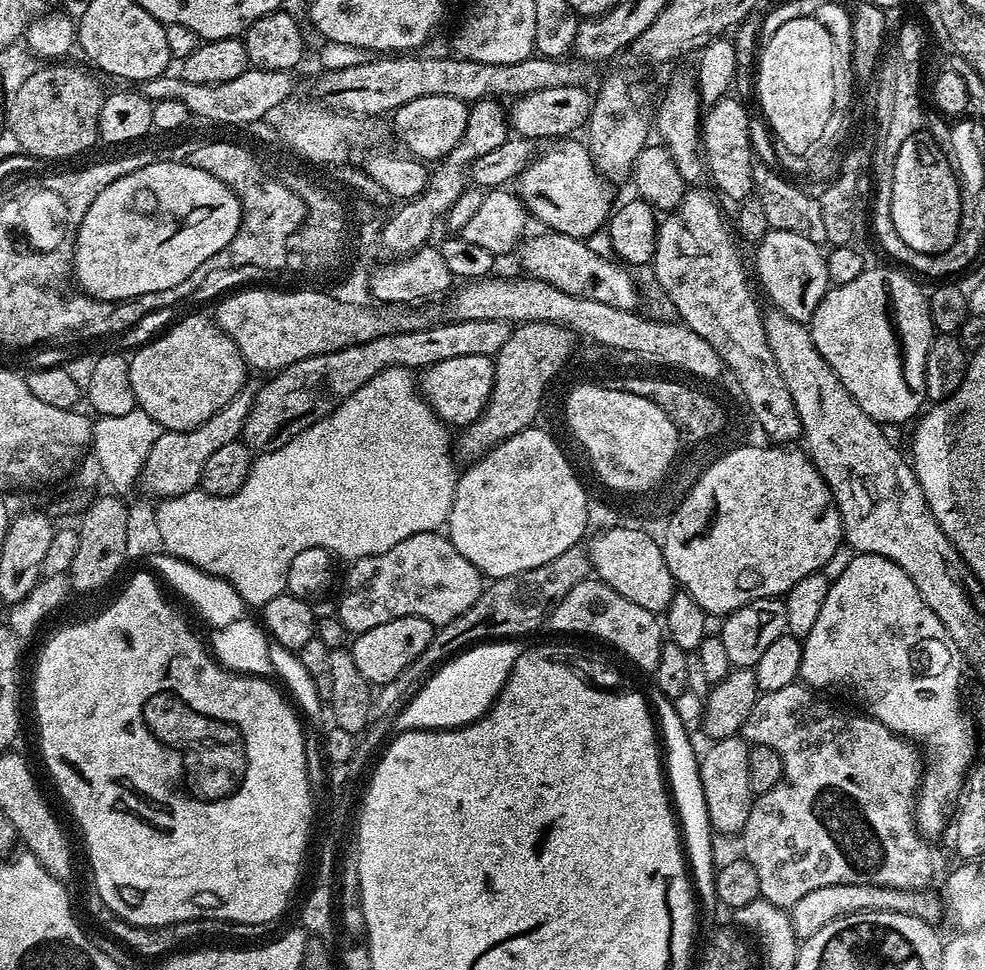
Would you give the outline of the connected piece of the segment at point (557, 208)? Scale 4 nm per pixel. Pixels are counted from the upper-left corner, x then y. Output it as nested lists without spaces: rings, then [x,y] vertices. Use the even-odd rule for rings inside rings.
[[[568,138],[557,148],[544,152],[535,157],[526,169],[526,176],[532,179],[532,184],[524,184],[518,188],[522,203],[531,219],[541,220],[545,229],[553,232],[561,232],[567,236],[573,236],[579,240],[592,238],[596,231],[603,229],[608,223],[608,217],[614,211],[612,204],[612,188],[607,179],[596,170],[596,163],[592,160],[592,154],[588,151],[587,143],[576,141],[576,138]]]

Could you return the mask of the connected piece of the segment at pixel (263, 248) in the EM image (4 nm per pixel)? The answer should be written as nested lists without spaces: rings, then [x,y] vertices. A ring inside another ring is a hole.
[[[234,140],[201,143],[198,150],[186,157],[186,162],[218,178],[240,200],[239,227],[230,243],[219,252],[220,260],[228,260],[228,270],[250,266],[268,272],[278,272],[278,264],[284,261],[284,238],[302,216],[300,202],[280,186],[266,184],[264,190],[258,168],[242,150],[239,150]]]

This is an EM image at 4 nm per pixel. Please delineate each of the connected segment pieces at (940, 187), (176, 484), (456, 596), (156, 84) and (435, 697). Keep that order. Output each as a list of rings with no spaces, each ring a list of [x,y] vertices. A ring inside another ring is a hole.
[[[917,134],[901,143],[897,160],[893,162],[893,201],[890,210],[894,227],[906,245],[922,252],[944,252],[954,242],[960,225],[960,188],[951,164],[944,156],[940,145],[931,135]]]
[[[246,386],[229,404],[222,406],[218,414],[206,418],[206,422],[181,432],[161,431],[158,442],[154,442],[144,468],[140,471],[139,487],[144,487],[150,495],[156,496],[155,498],[181,496],[197,491],[202,466],[206,466],[206,458],[210,458],[210,454],[214,454],[220,447],[226,446],[226,442],[241,439],[240,431],[246,422],[246,414],[250,414],[250,406],[255,397],[256,388]]]
[[[443,531],[423,532],[410,538],[402,538],[398,546],[390,546],[382,554],[359,556],[347,565],[348,573],[344,576],[344,585],[340,588],[340,601],[336,604],[335,615],[345,625],[349,633],[359,634],[366,630],[374,630],[374,626],[382,626],[382,622],[394,622],[394,618],[426,618],[433,626],[449,624],[458,618],[458,614],[466,614],[486,587],[484,573],[478,571],[470,558],[462,558],[458,550]]]
[[[248,67],[238,78],[221,84],[199,84],[186,82],[179,74],[165,74],[158,78],[141,80],[138,84],[140,95],[150,101],[177,100],[186,106],[193,117],[201,116],[212,124],[230,124],[230,126],[248,125],[253,117],[275,113],[279,104],[284,104],[296,88],[296,80],[291,71],[262,70]]]
[[[514,640],[484,642],[452,657],[429,677],[418,695],[396,716],[396,730],[443,730],[479,720],[500,695],[501,686],[520,657],[522,648],[517,644]]]

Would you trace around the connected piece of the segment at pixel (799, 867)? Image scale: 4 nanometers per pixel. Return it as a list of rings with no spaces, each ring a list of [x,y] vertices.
[[[797,682],[790,686],[782,686],[782,690],[770,690],[760,692],[754,702],[753,709],[747,715],[742,729],[742,736],[749,745],[769,744],[781,756],[784,763],[784,777],[768,793],[757,795],[752,801],[750,818],[746,818],[746,826],[742,833],[744,839],[743,859],[758,870],[758,886],[761,897],[769,900],[774,906],[791,910],[798,898],[805,897],[812,890],[818,890],[820,886],[834,886],[842,882],[854,882],[855,884],[873,884],[874,886],[894,886],[895,888],[926,888],[932,880],[932,852],[928,849],[929,841],[920,835],[916,829],[916,817],[914,815],[914,793],[917,791],[922,775],[922,756],[917,745],[911,740],[892,732],[882,722],[873,720],[867,714],[851,716],[832,704],[823,700],[823,695],[817,694],[812,688],[803,682]]]

